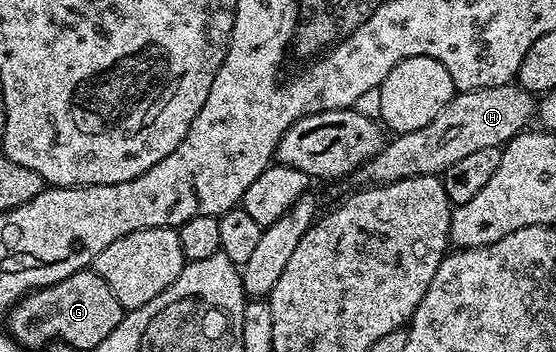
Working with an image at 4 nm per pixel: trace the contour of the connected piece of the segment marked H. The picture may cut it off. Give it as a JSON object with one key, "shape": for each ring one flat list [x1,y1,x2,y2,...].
{"shape":[[516,83,504,84,503,86,491,86,490,88,480,88,479,90,471,90,470,92,457,92,451,102,447,102,447,106,443,106,443,110,439,110,439,114,435,114,435,118,431,118,431,122,427,122,427,126,419,126,419,130,411,130,410,132,402,132,394,135,392,139,386,143,379,154,375,154,368,162,361,165,357,169,356,179,361,179,360,183,365,186,375,184,390,184,397,182,403,178,413,178,415,176,441,176,451,166,455,166,455,162,460,162,466,154,471,154,474,150,487,150,488,148,501,148,507,141,518,136,521,132,526,131,530,127,529,119,535,116,535,96,534,93,528,92,526,88,518,86]]}

